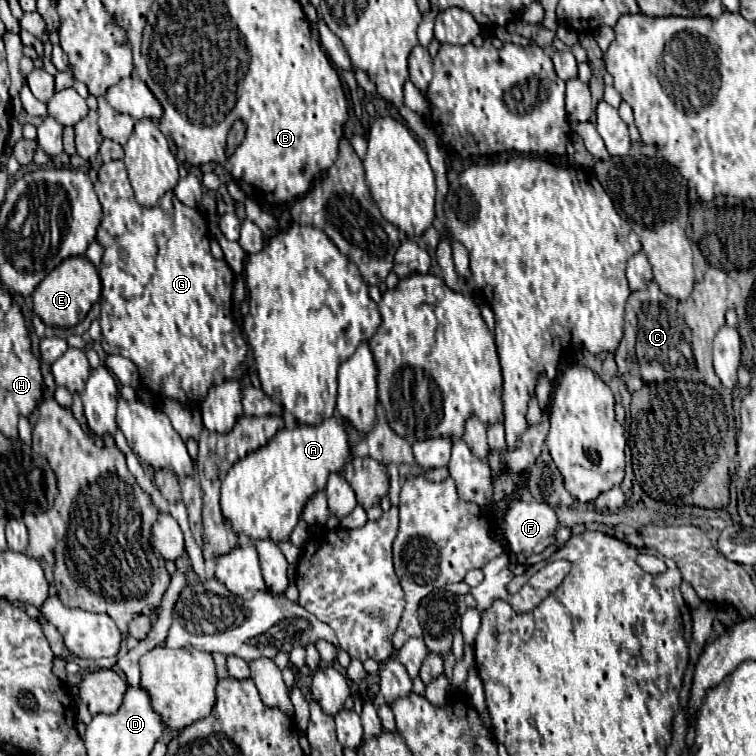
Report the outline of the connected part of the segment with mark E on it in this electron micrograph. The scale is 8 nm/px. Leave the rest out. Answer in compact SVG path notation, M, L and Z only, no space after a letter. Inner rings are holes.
M72 256L60 262L34 290L32 302L34 302L34 312L50 326L74 326L84 318L84 312L92 308L94 302L100 300L100 274L98 268L86 258L86 256Z

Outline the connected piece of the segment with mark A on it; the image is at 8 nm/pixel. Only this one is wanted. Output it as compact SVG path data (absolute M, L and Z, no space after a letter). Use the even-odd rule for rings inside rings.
M336 418L320 426L282 428L266 446L236 462L220 490L220 508L234 534L246 534L252 540L272 538L284 542L290 538L304 510L304 504L318 490L326 488L330 472L340 472L350 458L348 432Z

